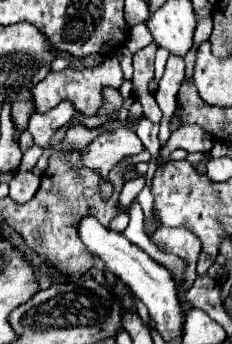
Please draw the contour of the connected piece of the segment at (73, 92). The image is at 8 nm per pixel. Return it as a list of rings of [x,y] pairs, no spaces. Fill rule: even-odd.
[[[108,55],[104,65],[94,67],[94,69],[66,69],[60,73],[50,73],[44,81],[40,81],[34,87],[34,95],[36,95],[36,109],[38,113],[50,111],[54,105],[58,105],[62,99],[70,99],[78,111],[84,111],[86,115],[96,115],[96,111],[100,109],[100,103],[104,101],[102,97],[102,89],[104,87],[120,87],[122,85],[122,69],[120,63],[116,59],[116,55]]]

